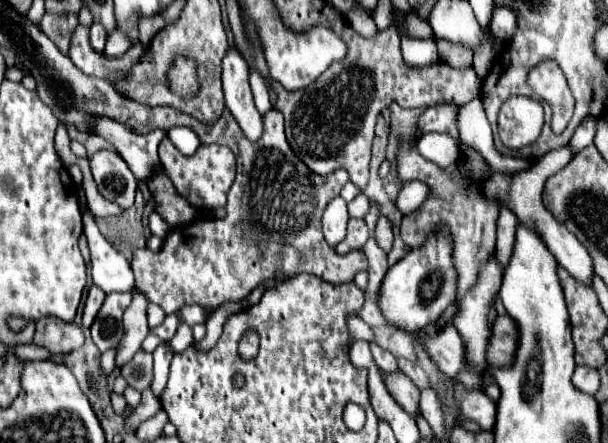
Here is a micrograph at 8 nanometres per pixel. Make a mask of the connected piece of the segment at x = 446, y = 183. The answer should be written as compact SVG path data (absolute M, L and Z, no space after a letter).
M405 145L397 155L399 177L403 181L409 181L409 179L425 181L433 191L431 197L423 203L423 207L417 209L417 213L403 217L403 225L401 225L403 241L413 249L423 247L427 243L429 235L439 229L439 225L447 227L453 235L453 265L457 271L457 297L443 311L443 315L431 325L431 335L439 333L447 323L453 321L453 317L459 311L461 299L467 295L467 291L471 287L477 285L481 265L487 263L495 255L495 229L497 229L499 209L495 209L495 205L487 205L487 201L483 201L483 197L479 197L479 189L475 189L475 181L479 181L479 177L483 177L483 169L487 169L487 163L483 157L479 157L479 153L475 149L471 149L467 145L463 145L463 149L467 149L467 153L471 153L471 157L467 157L467 161L463 161L463 181L459 181L459 183L455 183L453 177L447 177L447 173L443 173L443 169L439 169L437 165L423 159L413 149L413 145L411 147Z

